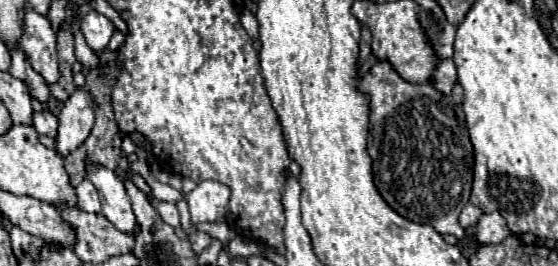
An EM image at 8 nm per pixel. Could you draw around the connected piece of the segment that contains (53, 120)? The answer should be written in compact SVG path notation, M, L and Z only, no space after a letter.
M41 111L33 115L33 127L39 135L47 135L51 139L57 139L57 117L51 111Z

